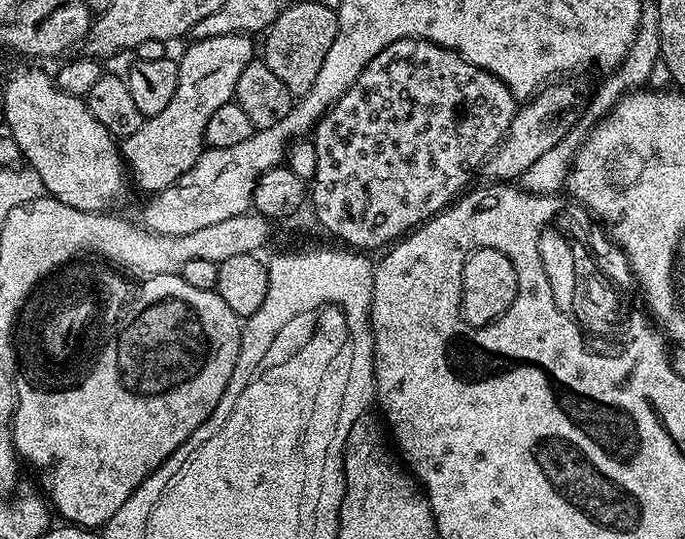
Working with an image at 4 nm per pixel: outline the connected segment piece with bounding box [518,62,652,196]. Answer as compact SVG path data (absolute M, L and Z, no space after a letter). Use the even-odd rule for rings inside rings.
M625 62L619 68L607 73L603 77L604 81L600 84L600 89L596 93L591 93L590 103L583 109L582 115L579 117L579 126L574 126L565 134L563 140L559 140L557 144L550 150L546 150L546 154L542 154L542 158L538 158L538 162L534 162L534 166L530 166L530 170L526 170L521 174L518 181L519 187L533 192L539 196L555 196L568 183L568 170L572 166L572 160L579 152L581 144L586 139L585 130L591 129L600 123L609 110L620 101L622 96L628 95L633 90L640 90L645 87L644 84L652 76L652 68L648 64L632 64L633 62ZM592 104L592 105L591 105ZM584 115L584 116L583 116ZM580 127L584 129L580 129Z

